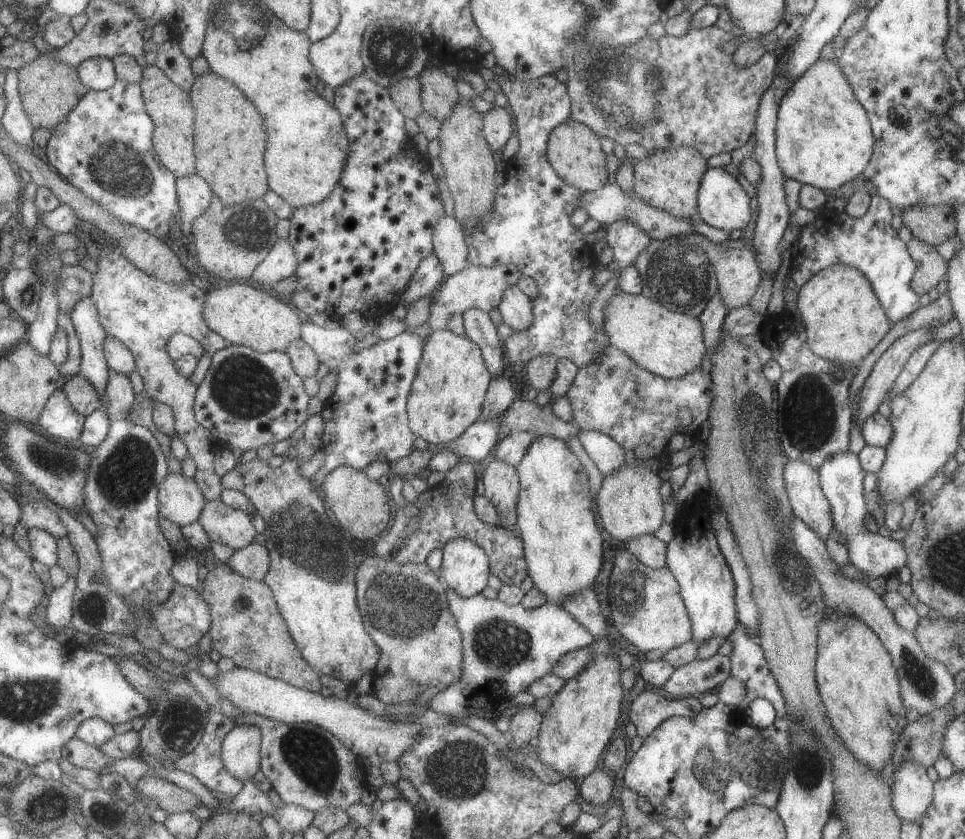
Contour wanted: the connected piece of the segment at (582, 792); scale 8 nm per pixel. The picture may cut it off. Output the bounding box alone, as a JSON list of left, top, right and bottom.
[578,768,613,804]

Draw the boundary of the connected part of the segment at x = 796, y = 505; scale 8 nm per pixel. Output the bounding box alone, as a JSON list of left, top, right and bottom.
[782,460,834,541]

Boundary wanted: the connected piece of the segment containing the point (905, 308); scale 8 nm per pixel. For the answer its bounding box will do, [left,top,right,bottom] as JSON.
[788,195,919,323]

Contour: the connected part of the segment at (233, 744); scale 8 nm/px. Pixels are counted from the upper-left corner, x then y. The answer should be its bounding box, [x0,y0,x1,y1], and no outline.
[222,723,262,783]

